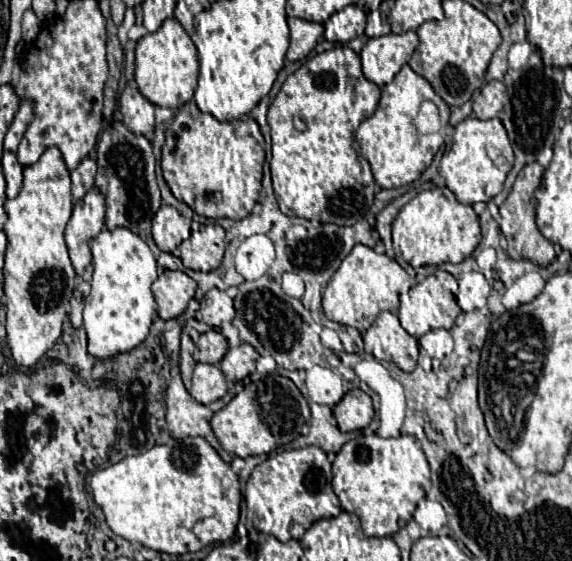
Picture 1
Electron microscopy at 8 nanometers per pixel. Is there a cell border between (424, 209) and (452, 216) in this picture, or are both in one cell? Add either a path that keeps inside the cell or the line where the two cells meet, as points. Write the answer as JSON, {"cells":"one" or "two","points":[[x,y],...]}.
{"cells":"one","points":[[445,204]]}

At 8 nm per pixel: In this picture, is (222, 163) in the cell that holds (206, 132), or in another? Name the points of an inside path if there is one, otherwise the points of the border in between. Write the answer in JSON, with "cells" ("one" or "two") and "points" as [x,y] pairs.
{"cells":"one","points":[[215,150]]}

